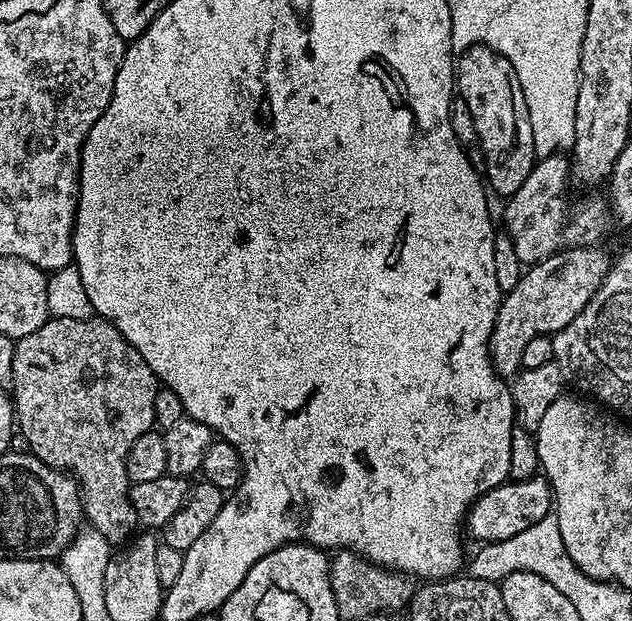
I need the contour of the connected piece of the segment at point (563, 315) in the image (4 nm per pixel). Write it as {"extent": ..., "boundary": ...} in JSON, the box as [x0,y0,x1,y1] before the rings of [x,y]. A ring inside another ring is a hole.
{"extent":[489,245,611,377],"boundary":[[[590,245],[554,251],[553,255],[547,257],[542,263],[532,264],[522,274],[515,289],[511,289],[510,292],[503,295],[501,308],[489,338],[489,356],[493,362],[493,369],[498,375],[512,377],[522,370],[521,354],[527,341],[531,341],[531,337],[539,337],[540,335],[552,337],[567,325],[571,325],[571,321],[575,321],[575,317],[579,317],[579,313],[583,313],[587,301],[591,301],[593,294],[601,288],[601,282],[607,277],[611,266],[610,256],[605,256],[600,251],[601,249],[600,246]]]}

